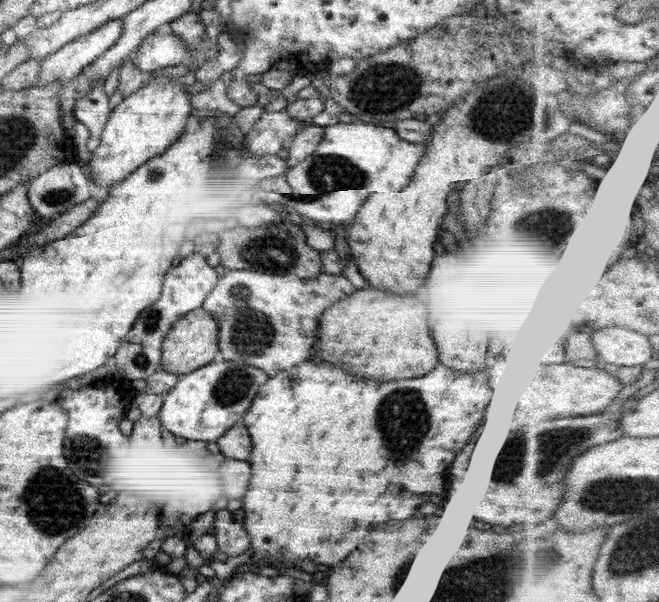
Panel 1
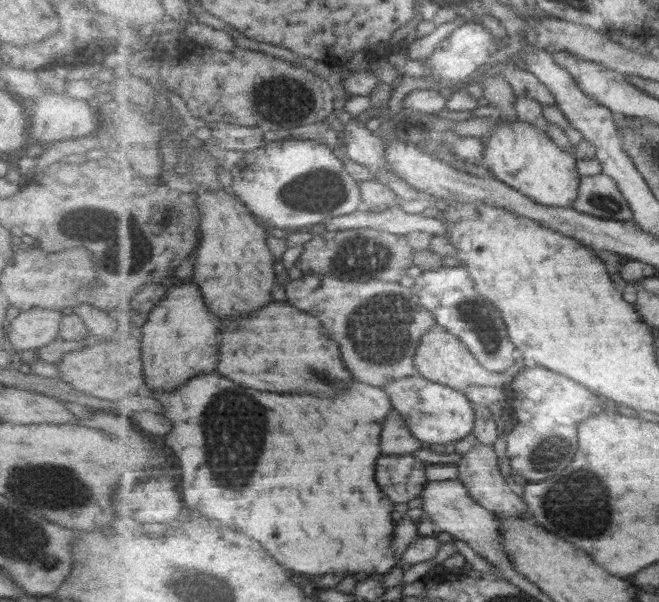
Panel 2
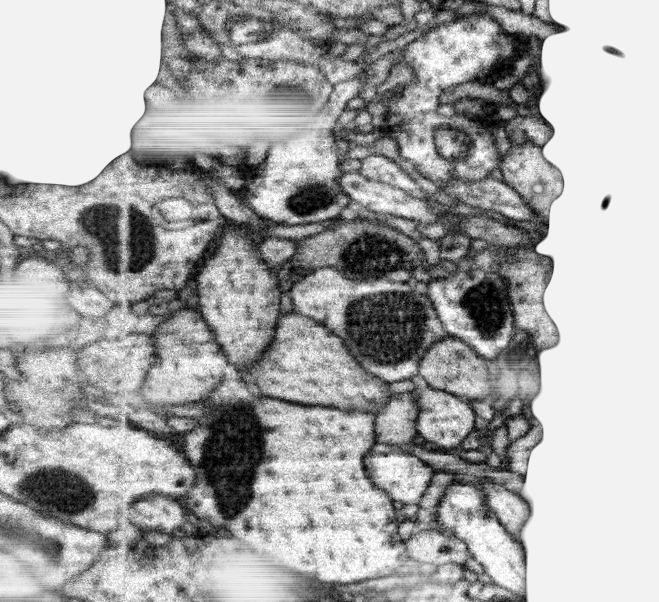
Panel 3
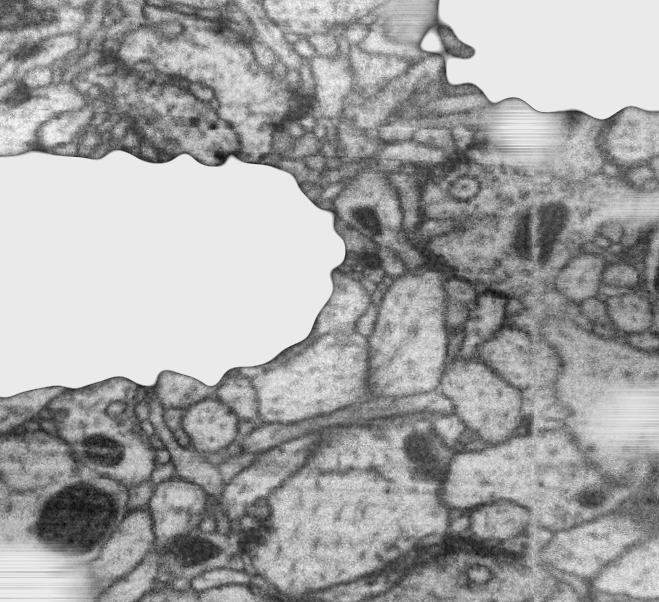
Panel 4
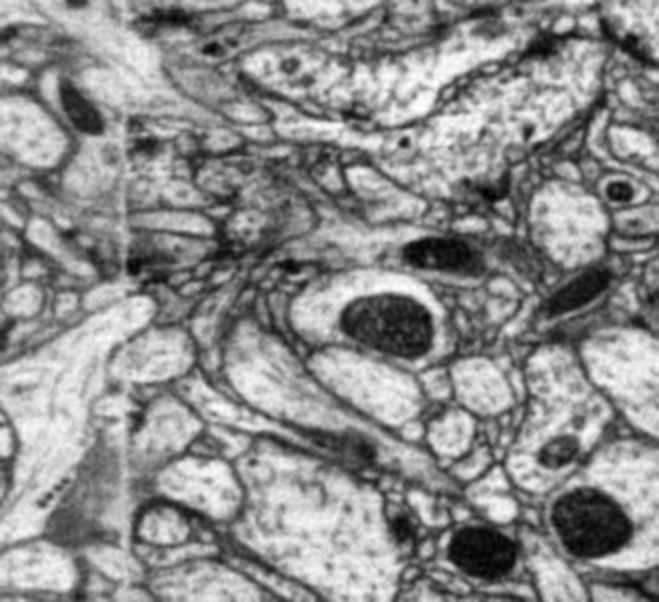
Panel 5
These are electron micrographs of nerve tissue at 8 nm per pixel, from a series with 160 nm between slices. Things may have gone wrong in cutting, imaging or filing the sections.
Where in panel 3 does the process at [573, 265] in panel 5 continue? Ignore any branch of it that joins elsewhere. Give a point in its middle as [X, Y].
[550, 183]

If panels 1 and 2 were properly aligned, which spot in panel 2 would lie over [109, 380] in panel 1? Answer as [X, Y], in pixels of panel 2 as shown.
[525, 381]

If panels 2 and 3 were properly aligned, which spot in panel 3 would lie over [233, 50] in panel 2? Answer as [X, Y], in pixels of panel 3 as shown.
[233, 50]

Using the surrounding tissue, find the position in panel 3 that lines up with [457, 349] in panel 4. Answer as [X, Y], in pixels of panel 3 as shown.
[201, 349]

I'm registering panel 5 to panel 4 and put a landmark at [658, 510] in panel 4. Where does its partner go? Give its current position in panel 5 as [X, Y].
[0, 510]

